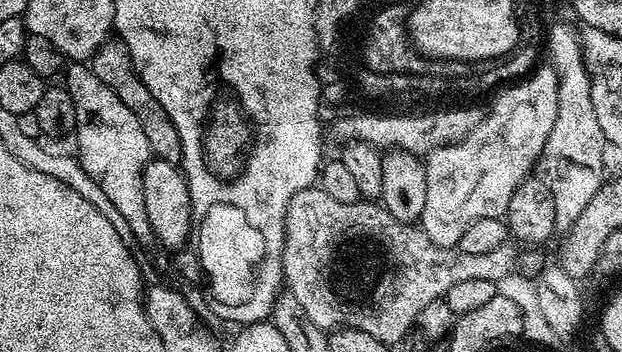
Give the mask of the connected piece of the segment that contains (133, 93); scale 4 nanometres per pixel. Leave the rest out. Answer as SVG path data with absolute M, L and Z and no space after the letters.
M119 39L105 41L103 47L91 57L90 67L94 75L98 75L98 79L102 79L102 83L106 83L106 87L110 87L110 91L114 91L114 95L118 95L118 99L122 99L122 103L126 103L130 111L134 111L138 123L142 123L146 143L150 143L152 148L152 157L161 161L179 162L182 143L178 139L178 131L174 131L174 123L170 123L170 115L166 115L162 103L158 103L158 99L154 99L150 91L146 91L146 83L142 83L142 79L136 74L130 59L130 51L123 41Z

